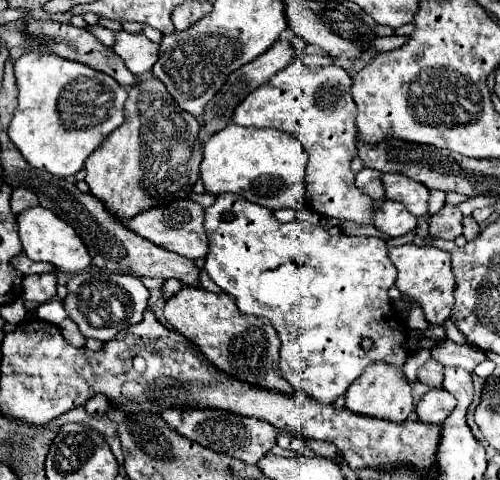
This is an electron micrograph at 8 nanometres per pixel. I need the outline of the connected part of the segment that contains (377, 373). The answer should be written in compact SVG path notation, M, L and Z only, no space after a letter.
M370 363L346 391L346 407L354 413L388 419L388 421L404 421L408 413L414 409L412 401L412 387L408 377L402 373L400 367L390 363Z

